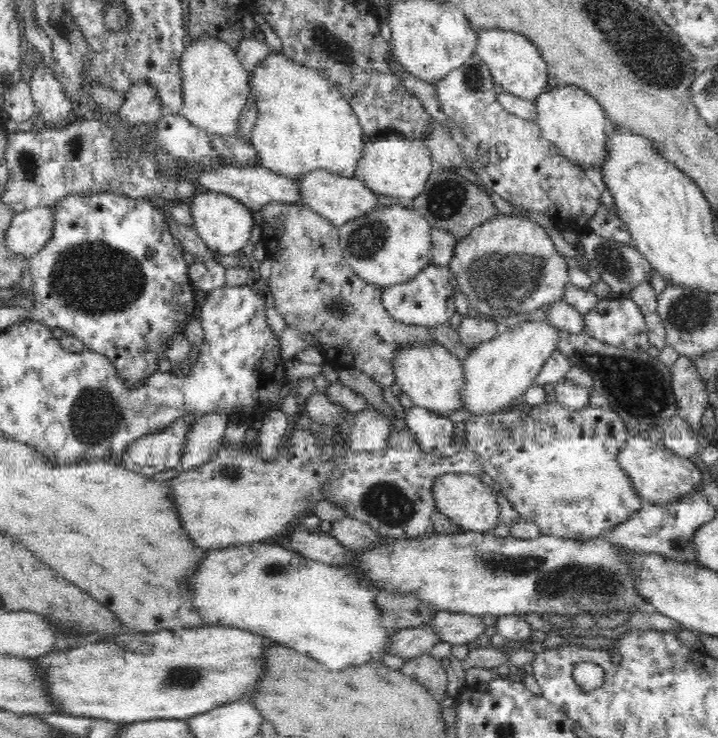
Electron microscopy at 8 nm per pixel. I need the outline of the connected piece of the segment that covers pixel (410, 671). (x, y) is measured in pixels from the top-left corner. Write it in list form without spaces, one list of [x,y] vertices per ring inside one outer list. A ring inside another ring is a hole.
[[[430,654],[408,659],[402,668],[402,673],[420,681],[422,685],[428,687],[434,696],[444,696],[448,688],[448,669],[442,667],[439,660]]]

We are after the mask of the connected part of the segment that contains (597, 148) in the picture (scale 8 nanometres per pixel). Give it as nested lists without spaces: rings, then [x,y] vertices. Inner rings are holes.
[[[556,86],[538,96],[535,105],[541,135],[554,143],[564,158],[584,170],[597,168],[602,171],[610,154],[609,123],[604,109],[595,98],[580,88]]]

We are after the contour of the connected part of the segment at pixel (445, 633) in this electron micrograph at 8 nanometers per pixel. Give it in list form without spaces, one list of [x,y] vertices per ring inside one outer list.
[[[440,611],[428,625],[440,633],[442,641],[452,645],[468,644],[488,630],[485,619],[486,617],[480,615]]]

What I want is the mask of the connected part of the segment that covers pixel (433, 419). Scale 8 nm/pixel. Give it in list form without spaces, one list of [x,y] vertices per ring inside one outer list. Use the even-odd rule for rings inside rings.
[[[413,405],[406,410],[403,419],[423,450],[446,448],[456,442],[456,424],[447,417],[435,415],[426,408]]]

